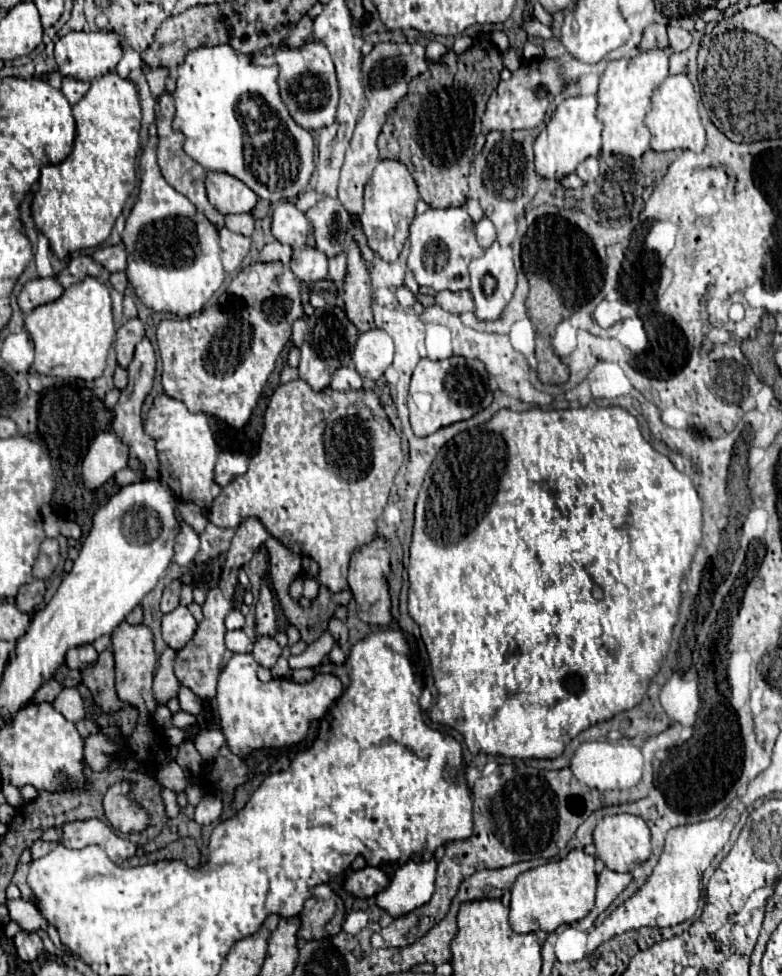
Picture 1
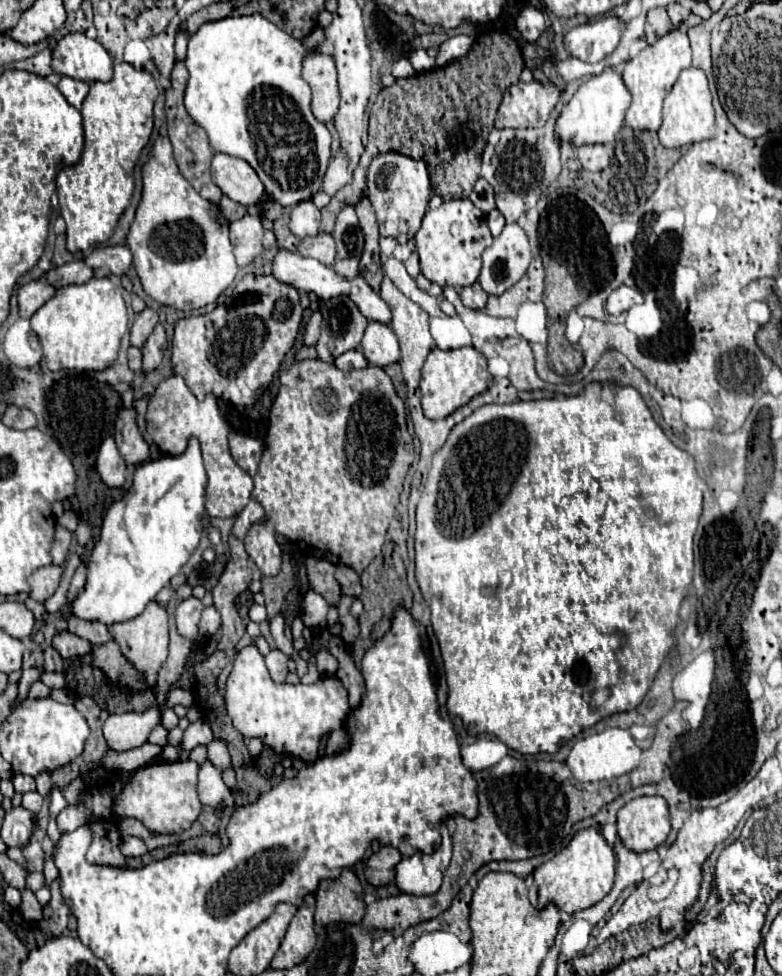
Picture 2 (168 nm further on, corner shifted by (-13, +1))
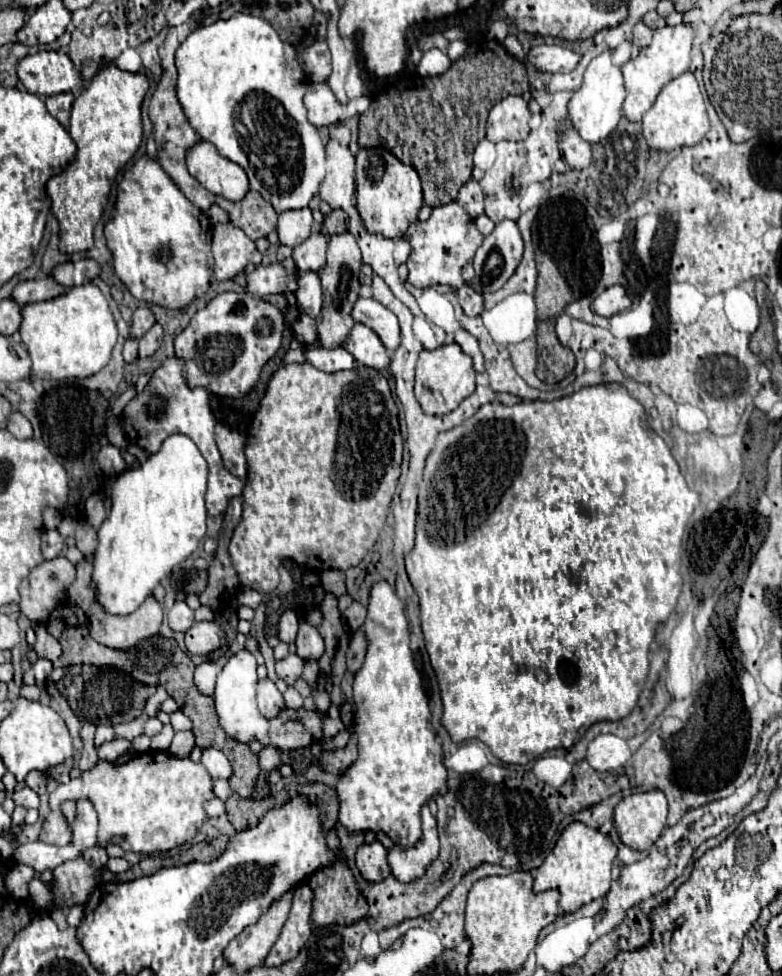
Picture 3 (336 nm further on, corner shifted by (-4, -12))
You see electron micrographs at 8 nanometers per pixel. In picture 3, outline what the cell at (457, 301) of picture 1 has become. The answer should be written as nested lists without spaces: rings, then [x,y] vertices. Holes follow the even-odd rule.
[[[462,286],[462,288],[458,288],[456,296],[458,296],[458,302],[460,302],[466,316],[480,316],[482,314],[482,294],[470,290],[470,286]]]

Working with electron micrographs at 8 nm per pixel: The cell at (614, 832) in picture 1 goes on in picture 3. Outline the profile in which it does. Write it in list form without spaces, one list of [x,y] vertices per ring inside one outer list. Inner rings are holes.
[[[660,790],[632,794],[614,808],[614,828],[624,846],[644,852],[662,836],[668,804]]]

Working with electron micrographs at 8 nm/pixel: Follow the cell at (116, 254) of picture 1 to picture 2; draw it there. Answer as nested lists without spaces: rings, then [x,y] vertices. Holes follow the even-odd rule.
[[[115,245],[115,247],[97,247],[93,249],[87,257],[85,257],[87,265],[91,265],[91,269],[101,271],[103,265],[113,273],[113,275],[123,275],[131,263],[133,263],[133,255],[129,251],[127,245]]]

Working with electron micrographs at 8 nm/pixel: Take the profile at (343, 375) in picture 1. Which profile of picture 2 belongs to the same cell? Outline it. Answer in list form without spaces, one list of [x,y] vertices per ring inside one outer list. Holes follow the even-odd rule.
[[[353,349],[347,353],[341,353],[339,357],[335,357],[335,367],[343,369],[343,371],[351,371],[351,369],[363,369],[367,367],[367,359],[363,357],[361,349]]]

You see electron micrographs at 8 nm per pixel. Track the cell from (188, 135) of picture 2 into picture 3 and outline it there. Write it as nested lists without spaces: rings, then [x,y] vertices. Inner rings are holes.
[[[198,12],[198,14],[190,16],[190,20],[186,20],[182,26],[170,28],[170,32],[168,32],[164,44],[160,46],[160,58],[162,58],[164,76],[162,76],[162,80],[160,80],[160,84],[158,84],[156,92],[154,92],[154,96],[152,96],[152,100],[150,100],[150,120],[152,120],[152,124],[154,124],[154,138],[156,138],[156,146],[158,146],[158,156],[156,156],[158,164],[160,164],[162,170],[174,180],[174,184],[182,190],[182,194],[184,194],[196,208],[200,208],[202,212],[206,212],[206,210],[212,206],[214,198],[212,198],[212,194],[210,194],[196,178],[190,176],[190,172],[188,172],[188,168],[186,168],[186,154],[188,154],[188,150],[190,150],[192,146],[198,144],[198,136],[196,136],[196,132],[192,130],[192,126],[188,124],[188,120],[186,120],[186,116],[184,116],[184,112],[182,112],[182,106],[180,106],[180,102],[178,102],[178,98],[176,98],[176,80],[178,80],[178,74],[176,74],[176,66],[174,66],[174,52],[176,52],[176,48],[182,44],[182,40],[184,40],[192,30],[198,28],[198,20],[200,20],[200,18],[202,18],[202,14]]]

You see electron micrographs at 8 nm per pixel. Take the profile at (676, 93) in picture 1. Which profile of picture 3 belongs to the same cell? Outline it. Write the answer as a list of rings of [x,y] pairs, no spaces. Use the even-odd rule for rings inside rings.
[[[686,72],[674,78],[670,84],[662,88],[654,106],[644,114],[642,128],[644,128],[644,138],[650,150],[670,152],[670,150],[684,148],[684,146],[696,146],[704,138],[704,134],[710,130],[710,124],[708,124],[708,114],[704,108],[702,92],[692,72]]]

